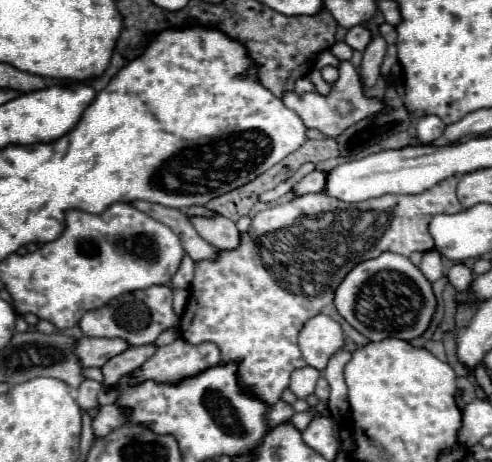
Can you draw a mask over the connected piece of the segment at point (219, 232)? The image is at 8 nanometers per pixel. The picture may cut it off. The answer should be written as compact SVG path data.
M216 214L214 218L190 218L196 232L210 242L216 250L236 248L240 242L240 232L232 220Z

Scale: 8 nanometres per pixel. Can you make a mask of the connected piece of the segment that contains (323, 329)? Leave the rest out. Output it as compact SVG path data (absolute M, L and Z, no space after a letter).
M316 314L306 322L306 326L302 326L298 334L298 344L306 364L324 370L328 358L334 352L342 350L344 332L334 318L326 314Z

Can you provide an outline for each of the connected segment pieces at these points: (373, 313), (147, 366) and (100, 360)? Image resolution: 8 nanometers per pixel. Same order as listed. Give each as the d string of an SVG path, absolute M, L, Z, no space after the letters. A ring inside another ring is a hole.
M380 254L370 262L360 262L346 274L336 290L334 306L352 328L372 342L384 338L414 340L428 328L436 310L436 298L432 284L406 256Z
M182 338L168 346L160 346L156 354L134 370L134 380L156 380L156 382L178 382L186 376L194 376L220 362L220 350L214 342L202 342L190 346Z
M80 338L76 342L76 354L78 354L78 362L86 368L86 366L96 366L100 368L106 360L110 360L112 356L124 352L130 344L126 344L120 338Z

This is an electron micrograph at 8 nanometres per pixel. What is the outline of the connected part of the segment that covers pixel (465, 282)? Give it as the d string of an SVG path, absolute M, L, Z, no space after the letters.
M458 262L458 264L454 264L454 266L448 270L448 280L450 280L450 284L452 284L456 290L468 290L470 282L474 280L474 274L472 274L472 270L470 270L466 264Z

